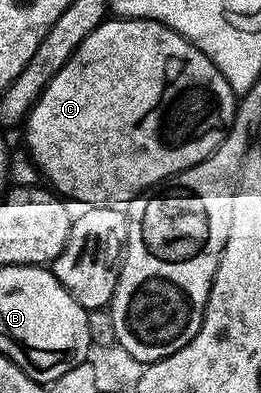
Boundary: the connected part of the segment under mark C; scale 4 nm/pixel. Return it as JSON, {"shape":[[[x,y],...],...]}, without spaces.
{"shape":[[[116,17],[105,19],[94,31],[90,31],[90,35],[86,35],[86,39],[82,39],[72,58],[62,67],[62,71],[58,71],[58,75],[54,75],[54,79],[50,79],[38,100],[32,104],[32,110],[28,112],[22,130],[24,129],[24,141],[28,144],[28,153],[32,156],[33,163],[40,168],[41,175],[49,181],[47,184],[57,194],[64,199],[73,197],[74,200],[81,201],[84,207],[99,207],[115,202],[115,197],[121,201],[120,203],[127,203],[149,187],[159,186],[183,169],[211,157],[220,148],[224,134],[236,120],[237,100],[237,94],[233,93],[230,83],[226,83],[222,71],[218,71],[211,59],[202,51],[198,51],[198,47],[194,47],[182,35],[157,21]]]}

